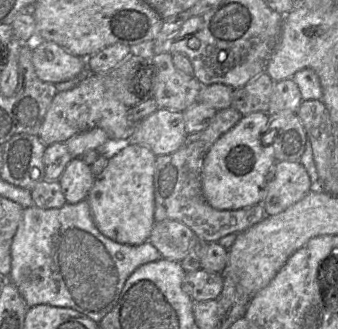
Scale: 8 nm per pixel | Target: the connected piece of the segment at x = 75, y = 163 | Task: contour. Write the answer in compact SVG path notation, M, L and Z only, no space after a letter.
M79 157L72 158L58 180L66 202L75 204L87 199L94 179L89 165Z

